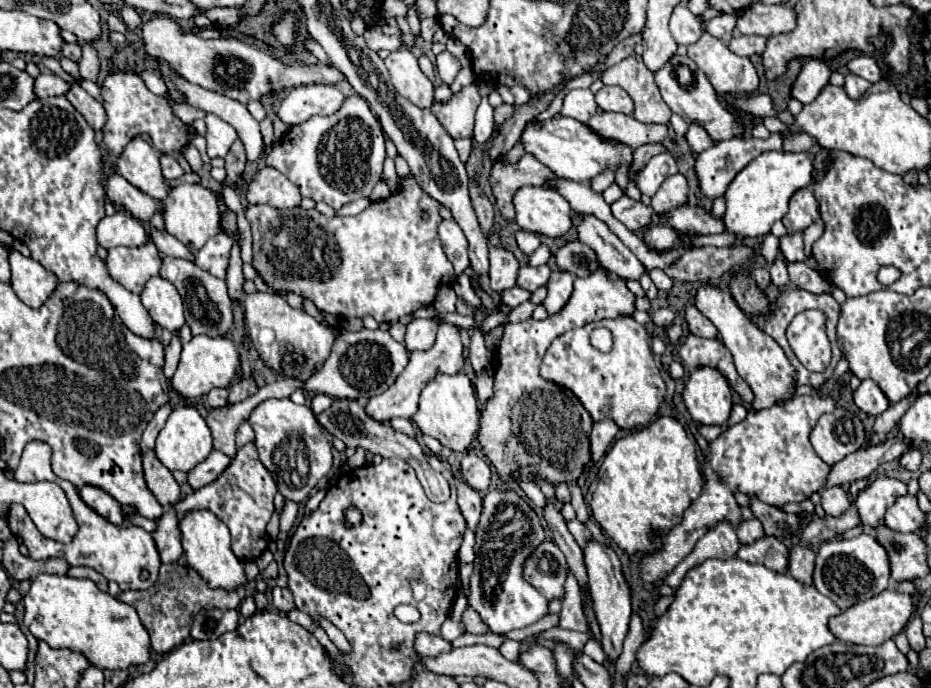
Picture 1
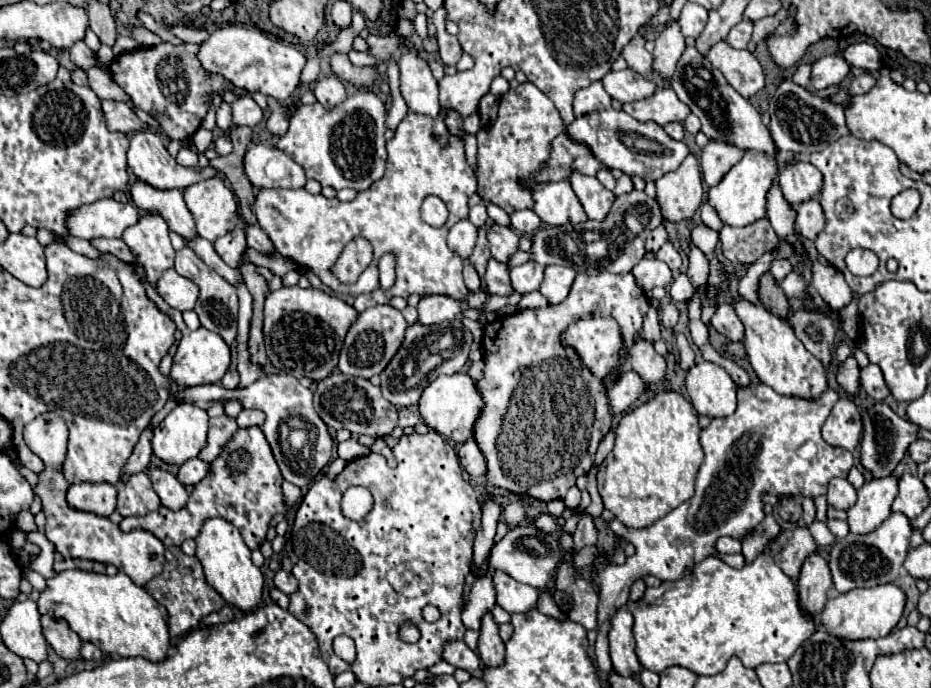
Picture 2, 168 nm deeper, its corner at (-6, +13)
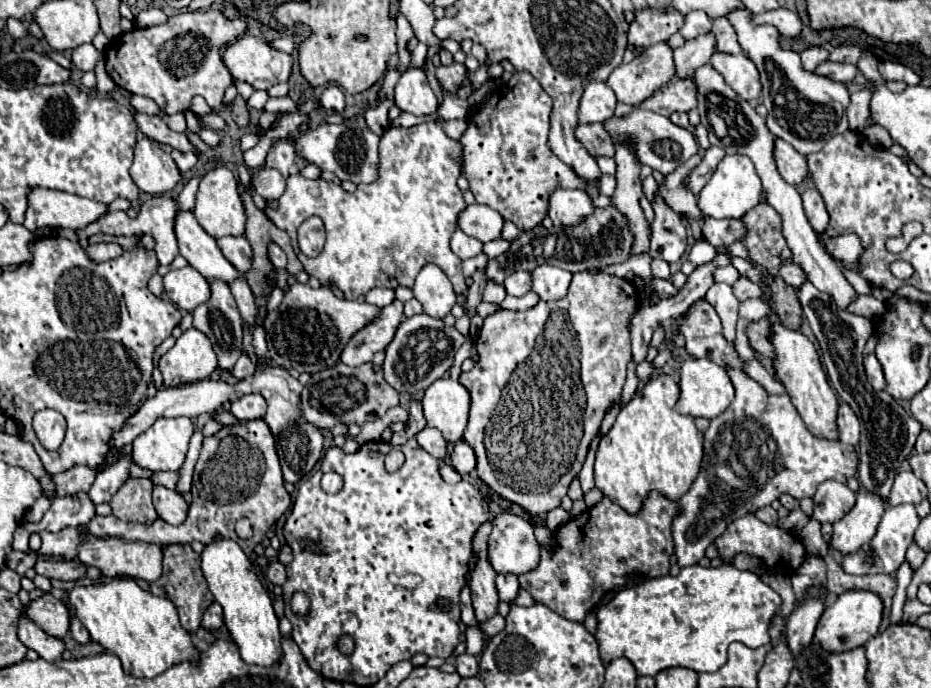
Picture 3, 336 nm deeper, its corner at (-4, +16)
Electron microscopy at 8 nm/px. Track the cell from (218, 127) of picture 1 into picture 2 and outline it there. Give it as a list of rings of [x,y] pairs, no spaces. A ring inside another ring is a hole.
[[[242,97],[232,103],[232,125],[248,125],[254,127],[262,121],[262,109],[250,97]]]

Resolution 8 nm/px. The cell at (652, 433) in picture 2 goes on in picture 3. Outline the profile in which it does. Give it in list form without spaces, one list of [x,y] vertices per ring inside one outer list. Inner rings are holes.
[[[668,374],[654,376],[618,412],[612,430],[600,440],[600,446],[596,452],[596,466],[594,466],[596,488],[628,514],[640,514],[644,508],[646,496],[650,496],[652,492],[658,492],[660,496],[664,496],[668,500],[680,500],[690,490],[694,478],[700,472],[702,432],[694,426],[692,416],[684,416],[674,410],[678,398],[680,398],[680,388]]]

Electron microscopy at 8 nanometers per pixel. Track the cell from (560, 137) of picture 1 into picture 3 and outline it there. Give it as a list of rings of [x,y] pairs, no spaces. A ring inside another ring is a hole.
[[[632,110],[628,116],[622,116],[622,118],[612,116],[604,120],[604,130],[610,134],[614,146],[628,144],[640,164],[646,164],[652,170],[658,170],[662,174],[672,172],[678,164],[686,162],[690,156],[698,152],[698,142],[694,134],[690,134],[680,126],[674,126],[666,116],[654,114],[650,110]]]

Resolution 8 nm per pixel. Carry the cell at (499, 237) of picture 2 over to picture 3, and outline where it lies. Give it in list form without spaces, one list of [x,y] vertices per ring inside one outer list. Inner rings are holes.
[[[484,204],[468,206],[466,212],[462,212],[462,216],[458,218],[458,228],[484,244],[500,238],[502,224],[504,224],[502,216],[492,208],[486,208]]]

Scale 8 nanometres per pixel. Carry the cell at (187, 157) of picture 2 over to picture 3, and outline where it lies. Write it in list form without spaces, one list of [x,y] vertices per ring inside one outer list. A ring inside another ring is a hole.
[[[172,150],[172,158],[178,164],[180,172],[190,172],[194,168],[194,164],[198,162],[198,156],[194,152],[180,152],[180,150]]]

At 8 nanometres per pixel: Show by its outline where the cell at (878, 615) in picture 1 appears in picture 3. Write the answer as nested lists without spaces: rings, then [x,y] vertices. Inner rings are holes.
[[[848,590],[840,594],[830,606],[826,606],[818,626],[814,640],[822,644],[822,648],[830,652],[844,652],[850,648],[864,646],[872,636],[878,634],[878,628],[882,624],[882,612],[884,604],[882,598],[876,592],[870,590]]]

